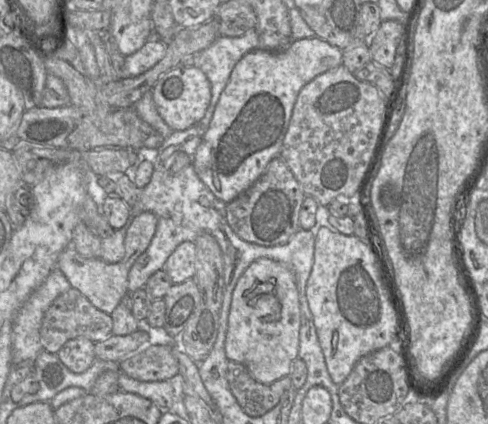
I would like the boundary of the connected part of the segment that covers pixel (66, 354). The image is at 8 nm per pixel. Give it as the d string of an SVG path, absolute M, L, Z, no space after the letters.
M78 337L67 341L56 353L60 361L73 373L83 373L95 360L95 342Z

